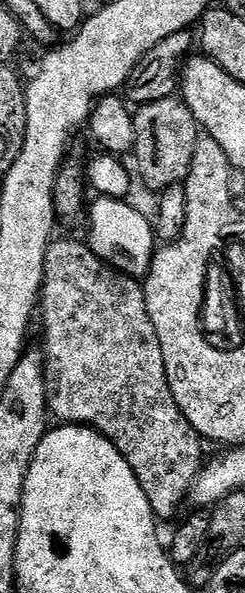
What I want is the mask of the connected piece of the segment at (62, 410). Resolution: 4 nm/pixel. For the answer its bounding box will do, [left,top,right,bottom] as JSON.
[38,238,205,520]

